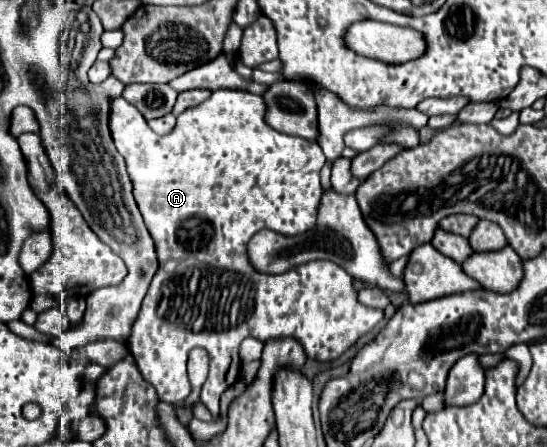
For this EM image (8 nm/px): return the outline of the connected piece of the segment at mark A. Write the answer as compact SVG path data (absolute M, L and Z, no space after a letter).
M215 90L205 102L179 114L175 128L167 136L157 136L137 110L129 112L129 106L123 98L111 104L109 128L117 150L133 150L133 194L139 200L145 226L155 240L159 272L143 299L127 346L143 378L155 386L159 400L177 404L191 394L187 354L195 346L205 348L211 356L209 378L201 388L201 402L211 414L219 414L221 394L239 378L239 346L245 338L257 336L261 342L293 338L301 342L307 358L327 362L339 358L379 326L383 310L363 306L357 300L353 278L335 262L311 260L283 274L261 274L251 266L247 242L259 230L267 228L291 236L315 226L321 200L319 172L327 162L315 142L285 136L265 122L263 96L247 90Z

